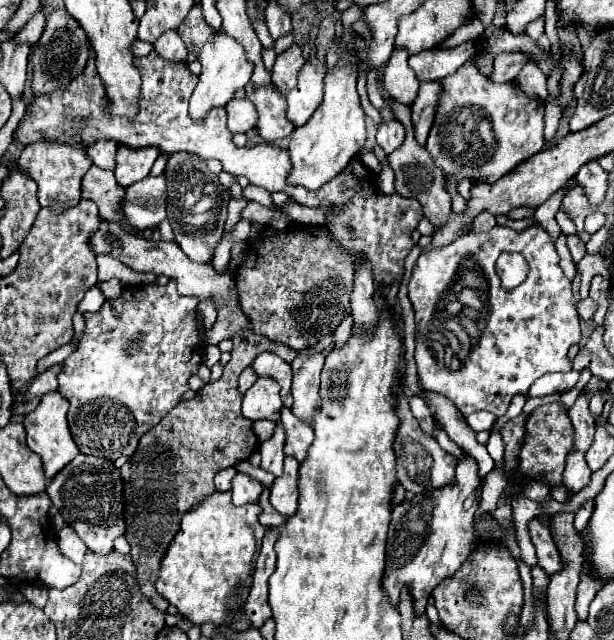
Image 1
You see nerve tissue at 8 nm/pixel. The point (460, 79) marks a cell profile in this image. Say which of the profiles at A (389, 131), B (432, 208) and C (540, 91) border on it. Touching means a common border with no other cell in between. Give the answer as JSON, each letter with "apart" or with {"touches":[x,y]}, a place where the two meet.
{"A":"apart","B":{"touches":[433,161]},"C":{"touches":[526,93]}}

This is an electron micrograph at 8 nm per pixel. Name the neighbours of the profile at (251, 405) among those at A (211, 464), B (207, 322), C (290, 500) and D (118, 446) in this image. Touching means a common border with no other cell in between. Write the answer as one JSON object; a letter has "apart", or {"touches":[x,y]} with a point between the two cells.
{"A":{"touches":[242,413]},"B":"apart","C":"apart","D":"apart"}

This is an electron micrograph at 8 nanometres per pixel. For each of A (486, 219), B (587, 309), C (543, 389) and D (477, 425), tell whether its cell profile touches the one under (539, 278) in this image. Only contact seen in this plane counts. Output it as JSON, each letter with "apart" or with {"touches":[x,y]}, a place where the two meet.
{"A":{"touches":[484,231]},"B":{"touches":[576,310]},"C":{"touches":[547,373]},"D":{"touches":[481,410]}}

